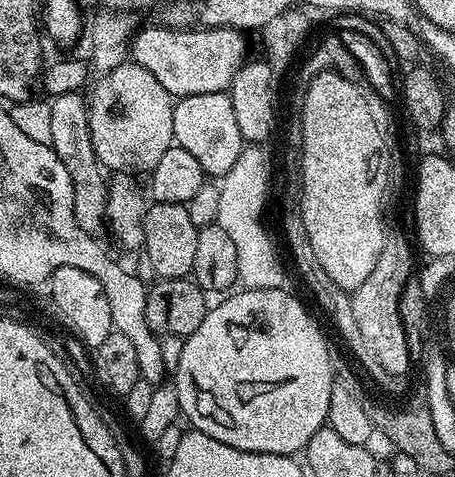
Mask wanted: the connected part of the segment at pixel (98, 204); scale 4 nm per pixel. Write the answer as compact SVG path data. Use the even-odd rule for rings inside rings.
M72 92L52 97L48 101L51 110L51 147L71 178L75 222L79 222L79 226L83 226L87 234L100 237L107 228L105 211L110 181L107 179L106 169L97 160L95 146L91 142L89 106L86 97L83 97L81 92Z

